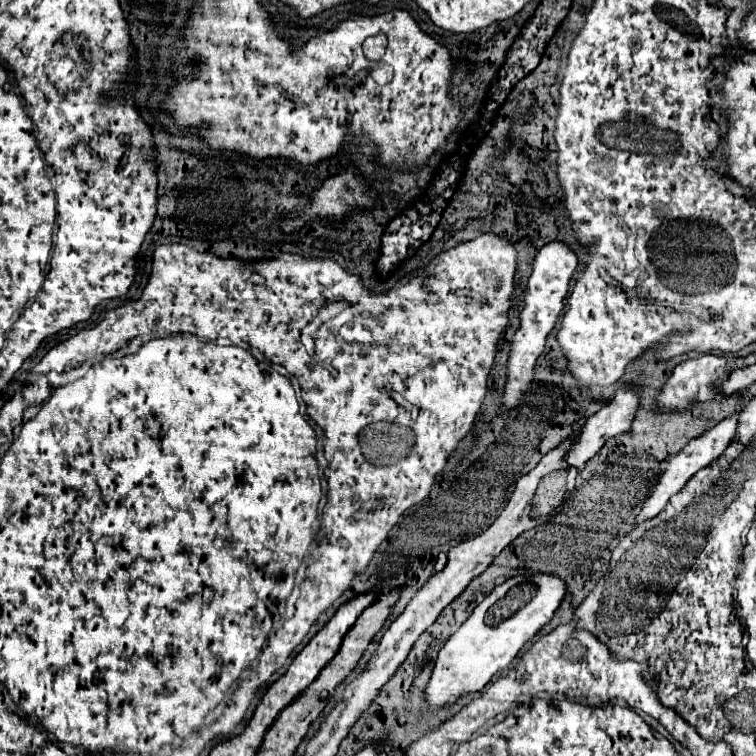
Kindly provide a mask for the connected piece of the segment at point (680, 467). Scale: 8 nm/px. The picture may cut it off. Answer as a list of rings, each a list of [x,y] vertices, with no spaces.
[[[732,414],[732,416],[728,416],[728,418],[724,418],[722,422],[718,422],[714,428],[710,428],[710,430],[706,430],[700,438],[694,438],[694,440],[690,440],[670,462],[668,462],[668,466],[666,466],[666,470],[664,470],[664,474],[660,476],[660,480],[658,480],[658,484],[656,484],[656,488],[654,488],[654,492],[652,492],[652,496],[646,500],[646,504],[644,504],[644,508],[642,508],[642,512],[638,514],[638,518],[636,518],[636,524],[638,522],[642,522],[642,520],[646,520],[646,518],[652,518],[652,516],[656,516],[662,508],[664,508],[664,504],[670,500],[670,496],[672,494],[676,494],[678,490],[682,490],[684,488],[684,484],[698,472],[698,470],[702,470],[702,468],[706,468],[712,460],[716,460],[718,456],[722,456],[724,454],[724,450],[730,446],[730,442],[734,440],[734,434],[736,434],[736,428],[738,428],[738,414]]]

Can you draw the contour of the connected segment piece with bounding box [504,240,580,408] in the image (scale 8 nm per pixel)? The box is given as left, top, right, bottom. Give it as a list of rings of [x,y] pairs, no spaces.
[[[560,240],[548,242],[536,254],[534,264],[532,264],[532,276],[528,280],[528,294],[524,298],[524,306],[520,312],[520,328],[514,334],[514,340],[510,346],[508,384],[506,384],[506,394],[504,394],[506,408],[514,408],[514,406],[522,404],[522,396],[534,378],[534,374],[532,374],[534,362],[542,354],[544,342],[564,310],[564,300],[566,300],[566,294],[570,288],[570,280],[576,274],[578,266],[580,266],[580,260],[578,260],[576,252],[566,242],[560,242]]]

